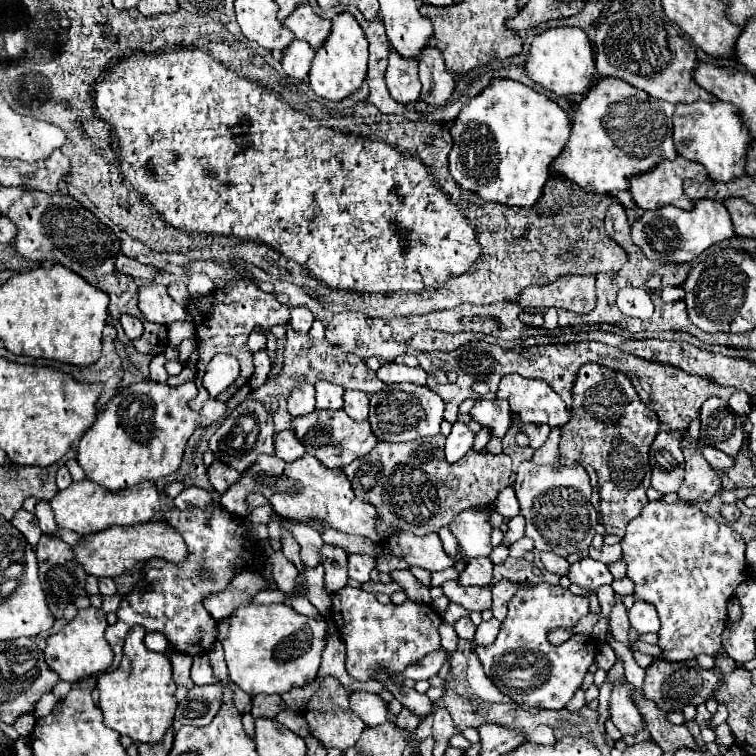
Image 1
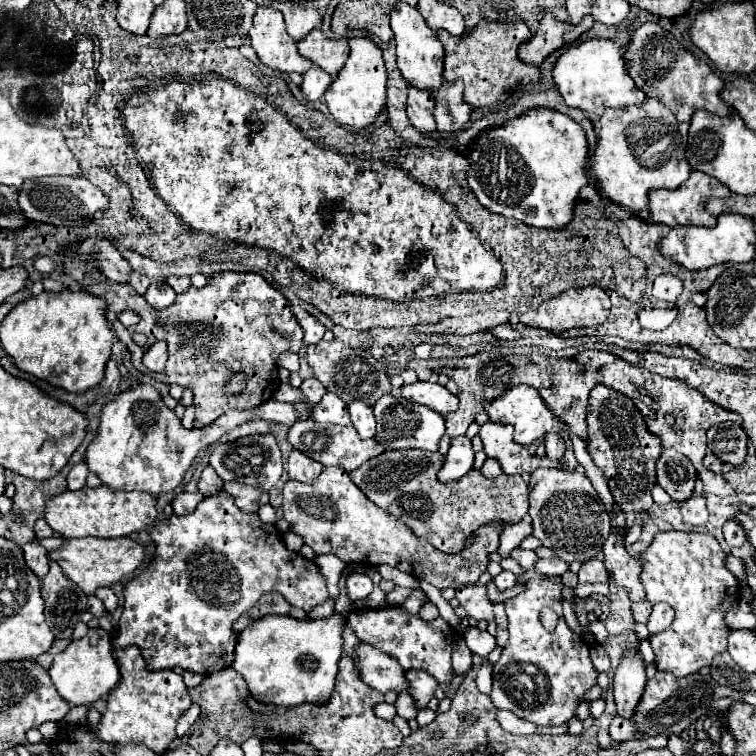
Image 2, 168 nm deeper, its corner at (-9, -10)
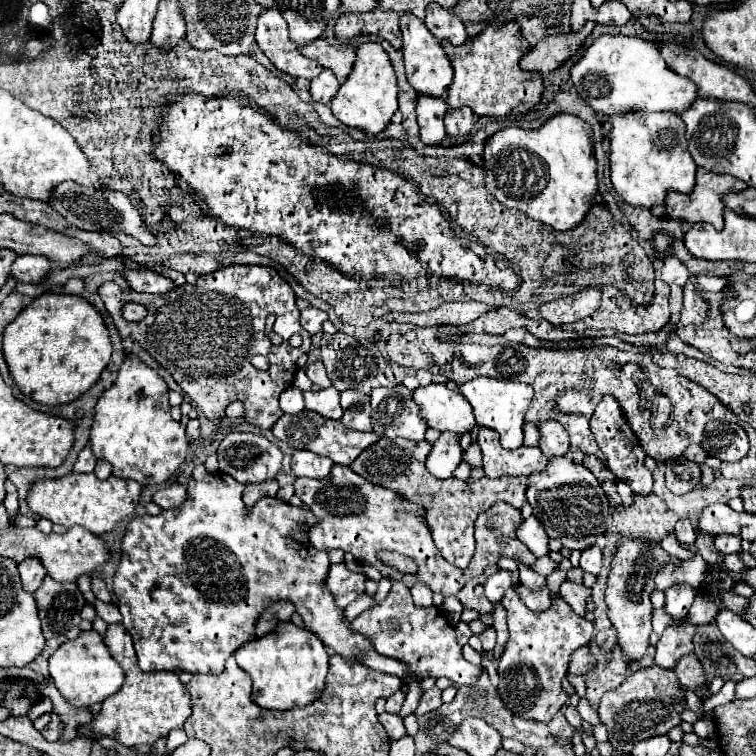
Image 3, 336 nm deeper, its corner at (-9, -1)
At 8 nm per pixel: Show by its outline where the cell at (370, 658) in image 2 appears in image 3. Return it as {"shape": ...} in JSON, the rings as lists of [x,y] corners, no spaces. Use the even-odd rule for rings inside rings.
{"shape":[[[196,466],[196,470],[190,476],[188,482],[188,500],[174,510],[162,510],[158,516],[136,516],[134,520],[128,522],[126,526],[126,534],[122,540],[122,560],[120,566],[114,574],[114,592],[118,598],[118,608],[124,616],[122,624],[126,626],[126,630],[130,632],[132,640],[134,640],[134,648],[138,654],[138,664],[144,672],[154,672],[154,670],[188,670],[194,674],[220,674],[224,670],[224,662],[228,656],[234,654],[234,650],[238,646],[242,646],[248,640],[254,640],[254,622],[258,620],[258,616],[262,614],[262,606],[266,604],[266,600],[280,600],[286,598],[290,602],[294,602],[298,614],[302,616],[306,630],[314,632],[318,638],[322,638],[322,642],[332,648],[336,654],[358,662],[358,656],[362,652],[374,650],[374,644],[370,642],[370,638],[366,638],[366,634],[358,634],[354,630],[350,630],[350,622],[344,616],[344,610],[340,606],[334,606],[334,598],[330,598],[330,590],[326,590],[326,574],[330,570],[330,562],[328,562],[328,552],[316,550],[310,540],[308,534],[302,532],[302,524],[308,522],[310,526],[314,526],[318,522],[318,518],[304,508],[294,508],[278,498],[260,498],[250,512],[246,512],[246,506],[242,502],[242,490],[244,486],[240,482],[236,482],[234,478],[230,478],[228,474],[210,474],[204,470],[204,466]]]}

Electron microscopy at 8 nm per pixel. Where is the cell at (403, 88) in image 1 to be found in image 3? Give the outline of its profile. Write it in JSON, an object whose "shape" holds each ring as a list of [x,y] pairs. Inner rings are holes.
{"shape":[[[418,94],[418,126],[420,126],[420,138],[424,144],[440,144],[446,136],[444,130],[444,114],[446,114],[446,102],[442,98],[426,98],[424,94]]]}

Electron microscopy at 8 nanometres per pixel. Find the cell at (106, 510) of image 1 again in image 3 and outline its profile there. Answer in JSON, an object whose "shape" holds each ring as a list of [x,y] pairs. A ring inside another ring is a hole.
{"shape":[[[66,474],[64,478],[56,480],[38,480],[32,490],[28,492],[28,506],[42,518],[52,520],[52,524],[70,526],[84,526],[90,532],[102,536],[110,532],[120,520],[132,516],[138,508],[142,494],[142,486],[134,480],[122,480],[110,476],[106,480],[98,480],[94,474]]]}

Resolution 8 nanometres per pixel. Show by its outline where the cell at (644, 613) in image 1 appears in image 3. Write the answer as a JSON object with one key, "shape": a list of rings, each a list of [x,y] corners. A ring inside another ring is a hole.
{"shape":[[[680,584],[664,590],[664,594],[666,594],[666,604],[664,604],[666,614],[672,618],[684,618],[694,602],[694,590],[686,584]]]}

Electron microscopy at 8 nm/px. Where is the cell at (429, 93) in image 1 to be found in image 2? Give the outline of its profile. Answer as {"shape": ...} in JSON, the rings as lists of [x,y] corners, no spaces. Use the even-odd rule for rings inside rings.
{"shape":[[[456,81],[454,85],[444,83],[440,91],[434,93],[434,97],[436,97],[434,117],[438,123],[438,131],[446,131],[446,133],[462,131],[470,121],[470,113],[472,113],[472,107],[462,99],[462,83]]]}

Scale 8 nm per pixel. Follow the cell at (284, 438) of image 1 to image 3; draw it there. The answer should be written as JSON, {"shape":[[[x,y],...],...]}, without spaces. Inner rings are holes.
{"shape":[[[296,450],[292,456],[292,472],[296,476],[308,476],[308,478],[326,478],[332,468],[332,460],[318,456],[314,452]]]}

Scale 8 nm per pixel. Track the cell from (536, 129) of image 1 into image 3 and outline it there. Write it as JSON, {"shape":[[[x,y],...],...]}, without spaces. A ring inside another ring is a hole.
{"shape":[[[558,112],[536,130],[504,128],[484,142],[484,186],[506,208],[516,208],[528,218],[552,226],[554,230],[570,230],[582,222],[588,208],[594,204],[596,186],[596,160],[592,150],[590,126],[574,116]]]}

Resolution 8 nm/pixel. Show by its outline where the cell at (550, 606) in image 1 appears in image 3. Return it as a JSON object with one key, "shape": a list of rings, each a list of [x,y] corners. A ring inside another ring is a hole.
{"shape":[[[514,588],[504,594],[502,604],[508,610],[510,638],[498,662],[498,694],[510,712],[528,720],[548,722],[568,702],[562,678],[568,672],[572,652],[594,636],[594,624],[574,614],[560,594],[556,594],[552,606],[544,612],[528,610]]]}

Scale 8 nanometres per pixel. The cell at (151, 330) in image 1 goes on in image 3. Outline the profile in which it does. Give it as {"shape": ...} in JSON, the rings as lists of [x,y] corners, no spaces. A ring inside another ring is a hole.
{"shape":[[[224,266],[214,270],[214,274],[198,276],[194,284],[174,286],[164,296],[152,296],[152,294],[138,294],[130,288],[120,288],[114,282],[104,282],[98,288],[98,294],[110,312],[122,340],[130,338],[138,342],[162,368],[166,368],[176,384],[182,388],[182,392],[192,400],[192,404],[208,418],[208,420],[220,420],[224,416],[224,410],[230,402],[240,400],[246,406],[246,418],[248,422],[260,426],[260,428],[272,428],[274,422],[282,416],[282,410],[278,406],[278,396],[282,390],[286,390],[296,374],[296,360],[300,354],[306,354],[310,348],[310,334],[306,334],[300,326],[300,312],[296,308],[296,296],[294,290],[288,286],[286,280],[278,276],[278,272],[270,266]],[[126,302],[140,302],[146,306],[148,314],[140,322],[128,322],[122,318],[120,310]],[[292,334],[302,336],[302,346],[294,348],[290,346],[288,338]],[[262,354],[270,360],[268,370],[256,370],[250,364],[250,358]]]}

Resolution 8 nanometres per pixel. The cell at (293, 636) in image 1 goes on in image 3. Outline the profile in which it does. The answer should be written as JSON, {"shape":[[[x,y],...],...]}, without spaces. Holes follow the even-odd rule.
{"shape":[[[278,622],[278,630],[272,630],[272,634],[242,644],[234,652],[234,658],[238,666],[252,676],[252,698],[262,708],[302,708],[320,698],[326,688],[328,650],[324,642],[316,634],[294,626],[292,622]]]}

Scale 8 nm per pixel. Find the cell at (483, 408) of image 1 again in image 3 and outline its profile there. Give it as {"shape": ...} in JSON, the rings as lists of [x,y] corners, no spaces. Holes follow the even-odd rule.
{"shape":[[[490,428],[478,430],[478,444],[482,448],[482,468],[488,478],[500,476],[530,476],[532,472],[544,470],[548,466],[548,456],[540,448],[520,446],[514,450],[502,448],[498,432]]]}

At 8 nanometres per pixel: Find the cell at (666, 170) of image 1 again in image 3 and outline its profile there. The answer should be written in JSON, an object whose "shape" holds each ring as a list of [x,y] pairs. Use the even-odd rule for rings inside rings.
{"shape":[[[698,168],[696,186],[690,194],[678,194],[674,190],[666,194],[666,216],[686,224],[706,222],[712,224],[716,230],[722,230],[724,226],[722,220],[724,206],[720,202],[722,194],[740,192],[744,188],[746,184],[734,176],[714,174]]]}

